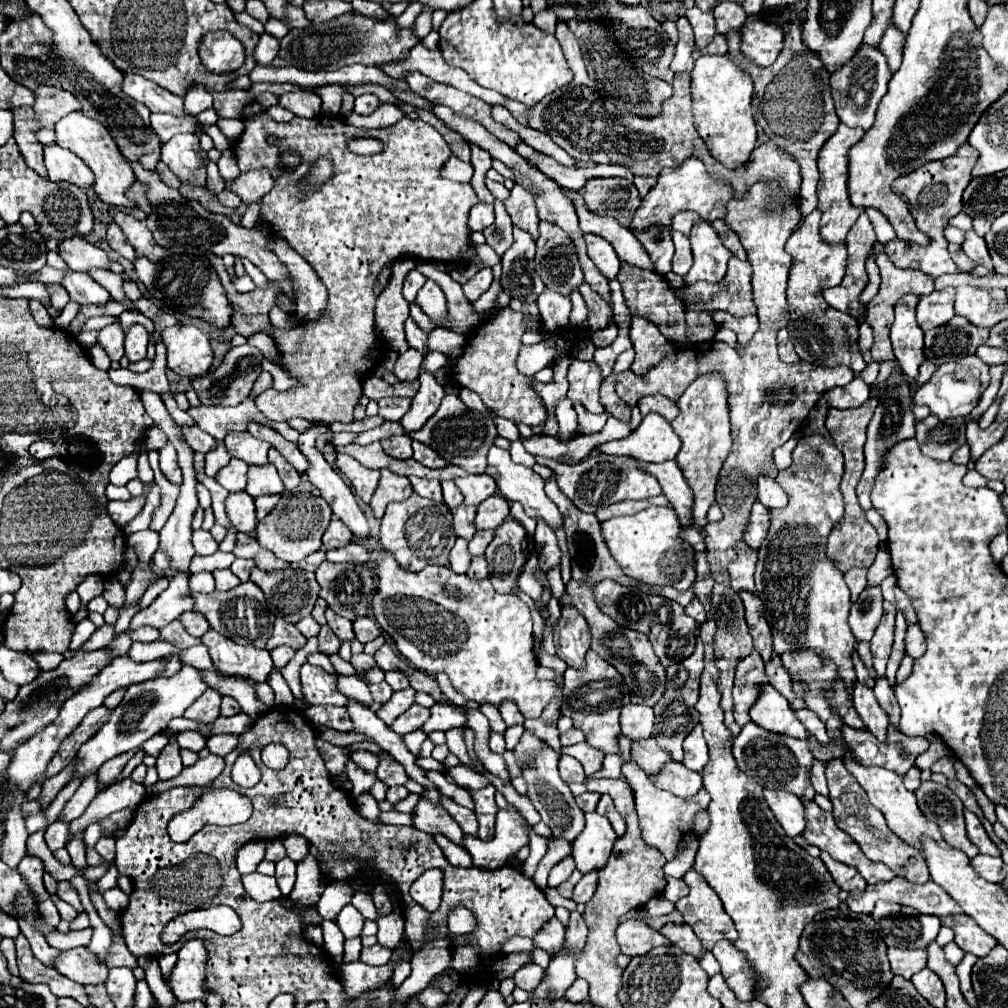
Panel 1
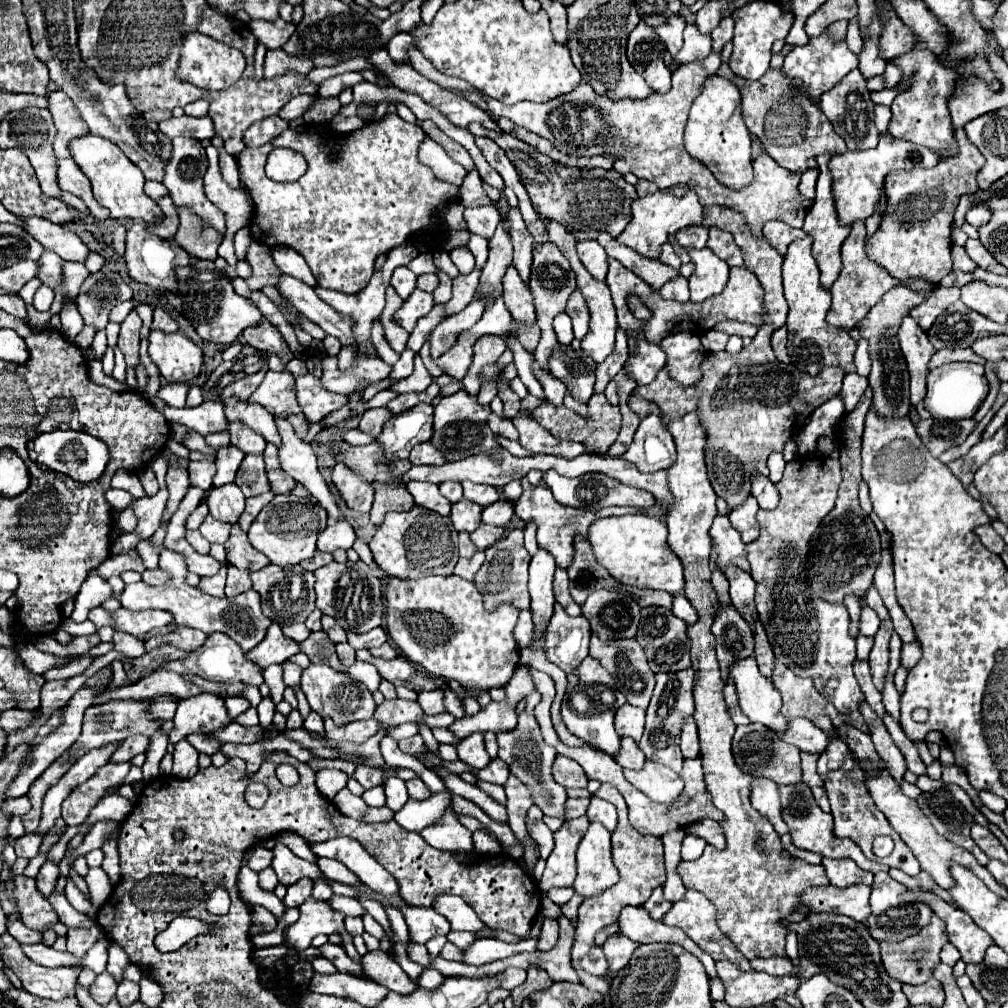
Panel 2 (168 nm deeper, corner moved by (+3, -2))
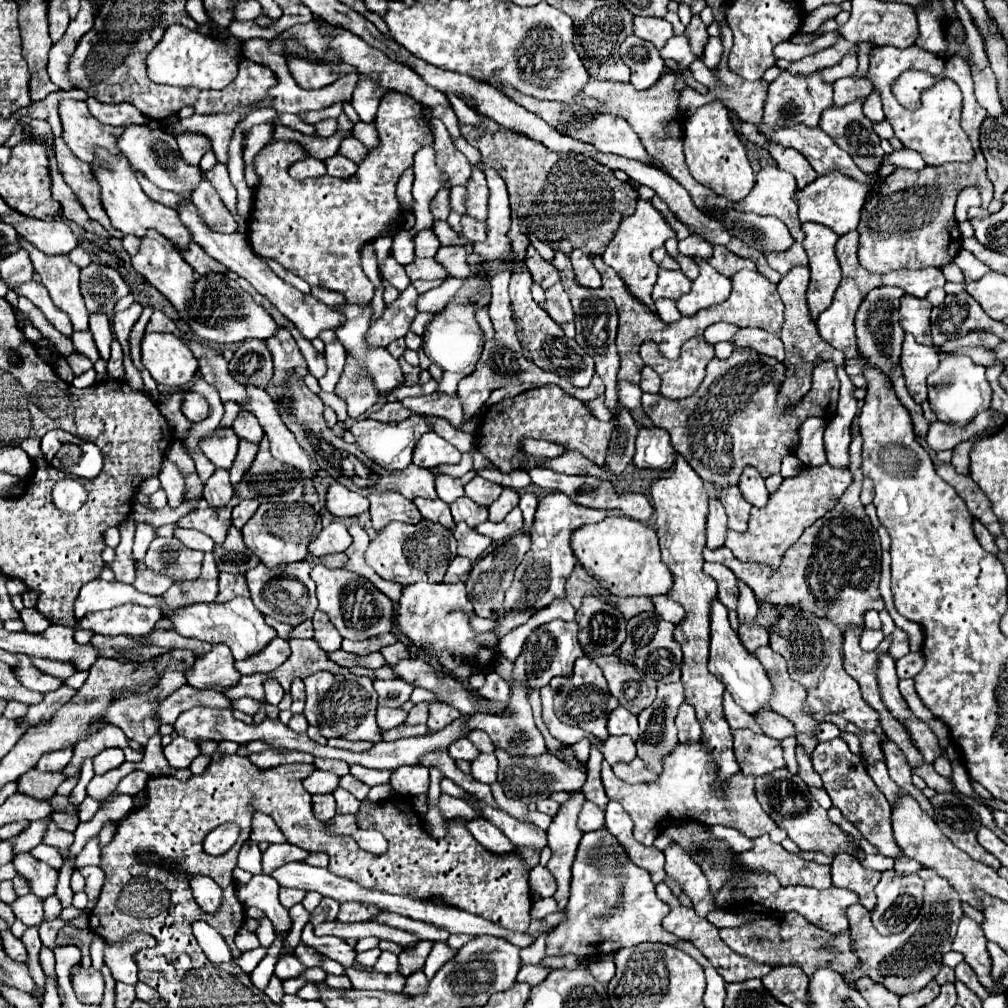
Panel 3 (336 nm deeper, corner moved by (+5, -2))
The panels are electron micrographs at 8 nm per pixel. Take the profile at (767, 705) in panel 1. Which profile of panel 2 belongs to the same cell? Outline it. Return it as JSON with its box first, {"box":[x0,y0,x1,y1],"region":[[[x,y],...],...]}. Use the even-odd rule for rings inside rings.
{"box":[729,656,787,732],"region":[[[753,656],[733,664],[729,678],[735,682],[739,706],[751,722],[765,724],[775,732],[787,730],[787,718],[781,714],[781,696],[777,688],[757,670]]]}

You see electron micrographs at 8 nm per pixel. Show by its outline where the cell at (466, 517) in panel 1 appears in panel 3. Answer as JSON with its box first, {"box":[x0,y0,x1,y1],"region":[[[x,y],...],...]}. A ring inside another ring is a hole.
{"box":[451,496,487,526],"region":[[[461,496],[457,498],[453,504],[451,504],[451,512],[453,512],[453,518],[455,522],[467,522],[469,526],[477,526],[481,522],[487,520],[487,508],[485,506],[479,506],[475,504],[471,498],[467,496]]]}

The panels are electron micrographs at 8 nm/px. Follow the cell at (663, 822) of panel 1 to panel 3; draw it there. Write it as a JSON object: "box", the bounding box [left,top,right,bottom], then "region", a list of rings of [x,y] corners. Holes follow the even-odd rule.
{"box":[549,656,619,740],"region":[[[587,656],[577,658],[575,668],[573,668],[573,676],[553,678],[549,686],[555,692],[555,714],[561,722],[565,722],[569,726],[583,728],[585,732],[589,732],[601,740],[605,740],[605,736],[609,736],[607,718],[619,706],[619,702],[617,702],[617,698],[611,696],[607,682],[601,674],[601,668],[593,660],[589,660]]]}

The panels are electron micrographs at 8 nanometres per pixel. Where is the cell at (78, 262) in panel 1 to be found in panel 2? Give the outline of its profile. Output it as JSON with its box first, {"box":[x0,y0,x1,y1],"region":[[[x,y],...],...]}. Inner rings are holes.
{"box":[25,216,89,262],"region":[[[33,216],[33,218],[25,218],[25,230],[39,244],[43,244],[43,248],[53,250],[63,260],[85,262],[89,256],[89,248],[79,240],[75,232],[69,230],[67,224],[53,224],[45,218]]]}

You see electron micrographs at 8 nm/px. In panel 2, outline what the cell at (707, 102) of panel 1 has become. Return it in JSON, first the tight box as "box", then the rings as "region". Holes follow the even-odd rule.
{"box":[685,74,753,188],"region":[[[717,74],[707,76],[689,110],[689,120],[685,126],[685,150],[703,162],[715,174],[715,178],[729,188],[743,188],[753,180],[751,132],[741,118],[741,94],[735,84]]]}

